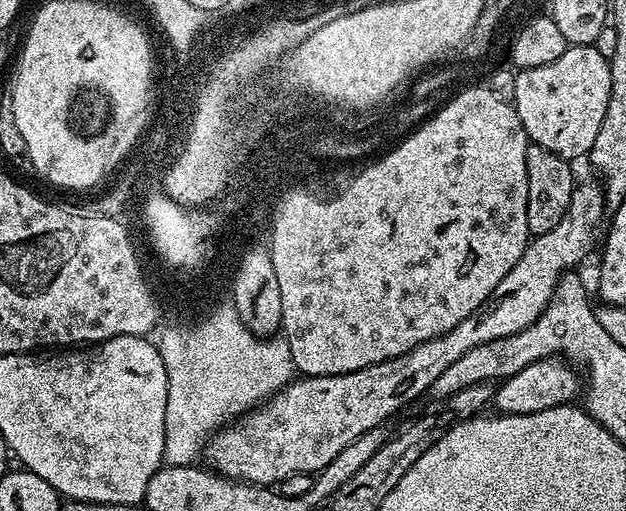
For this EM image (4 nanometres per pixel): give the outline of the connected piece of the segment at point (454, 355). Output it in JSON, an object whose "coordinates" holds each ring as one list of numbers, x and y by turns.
{"coordinates":[[579,183,572,194,572,202,566,211,566,218,560,222,560,226,548,230,548,234,533,237,526,245,520,262,516,262,516,266,512,266,512,270,504,274,500,286,496,286,496,290,492,290,492,294,486,301,472,314,468,314,468,318,464,318,460,326,452,326,452,330,428,342,420,342,420,346,388,362,380,362,376,366,368,366,352,374,302,376,291,380,282,391,269,397,261,406,243,412,241,416,231,419,229,423,213,433,204,445,205,463,213,471,219,472,221,476,227,476,230,480,245,480,247,484,267,486,278,486,290,475,320,473,322,468,328,466,340,450,354,439,360,437,365,431,372,430,373,427,385,425,390,420,389,416,396,415,409,400,414,400,425,392,429,393,434,387,436,378,440,378,440,374,444,374,444,370,448,370,452,362,464,358,468,350,484,342,492,342,496,338,511,336,532,326,532,322,540,318,544,306,548,306,562,273,577,269,579,267,577,264,589,254,590,243,594,240,594,227,601,222,602,212,606,211,606,194,602,190,601,183]]}

